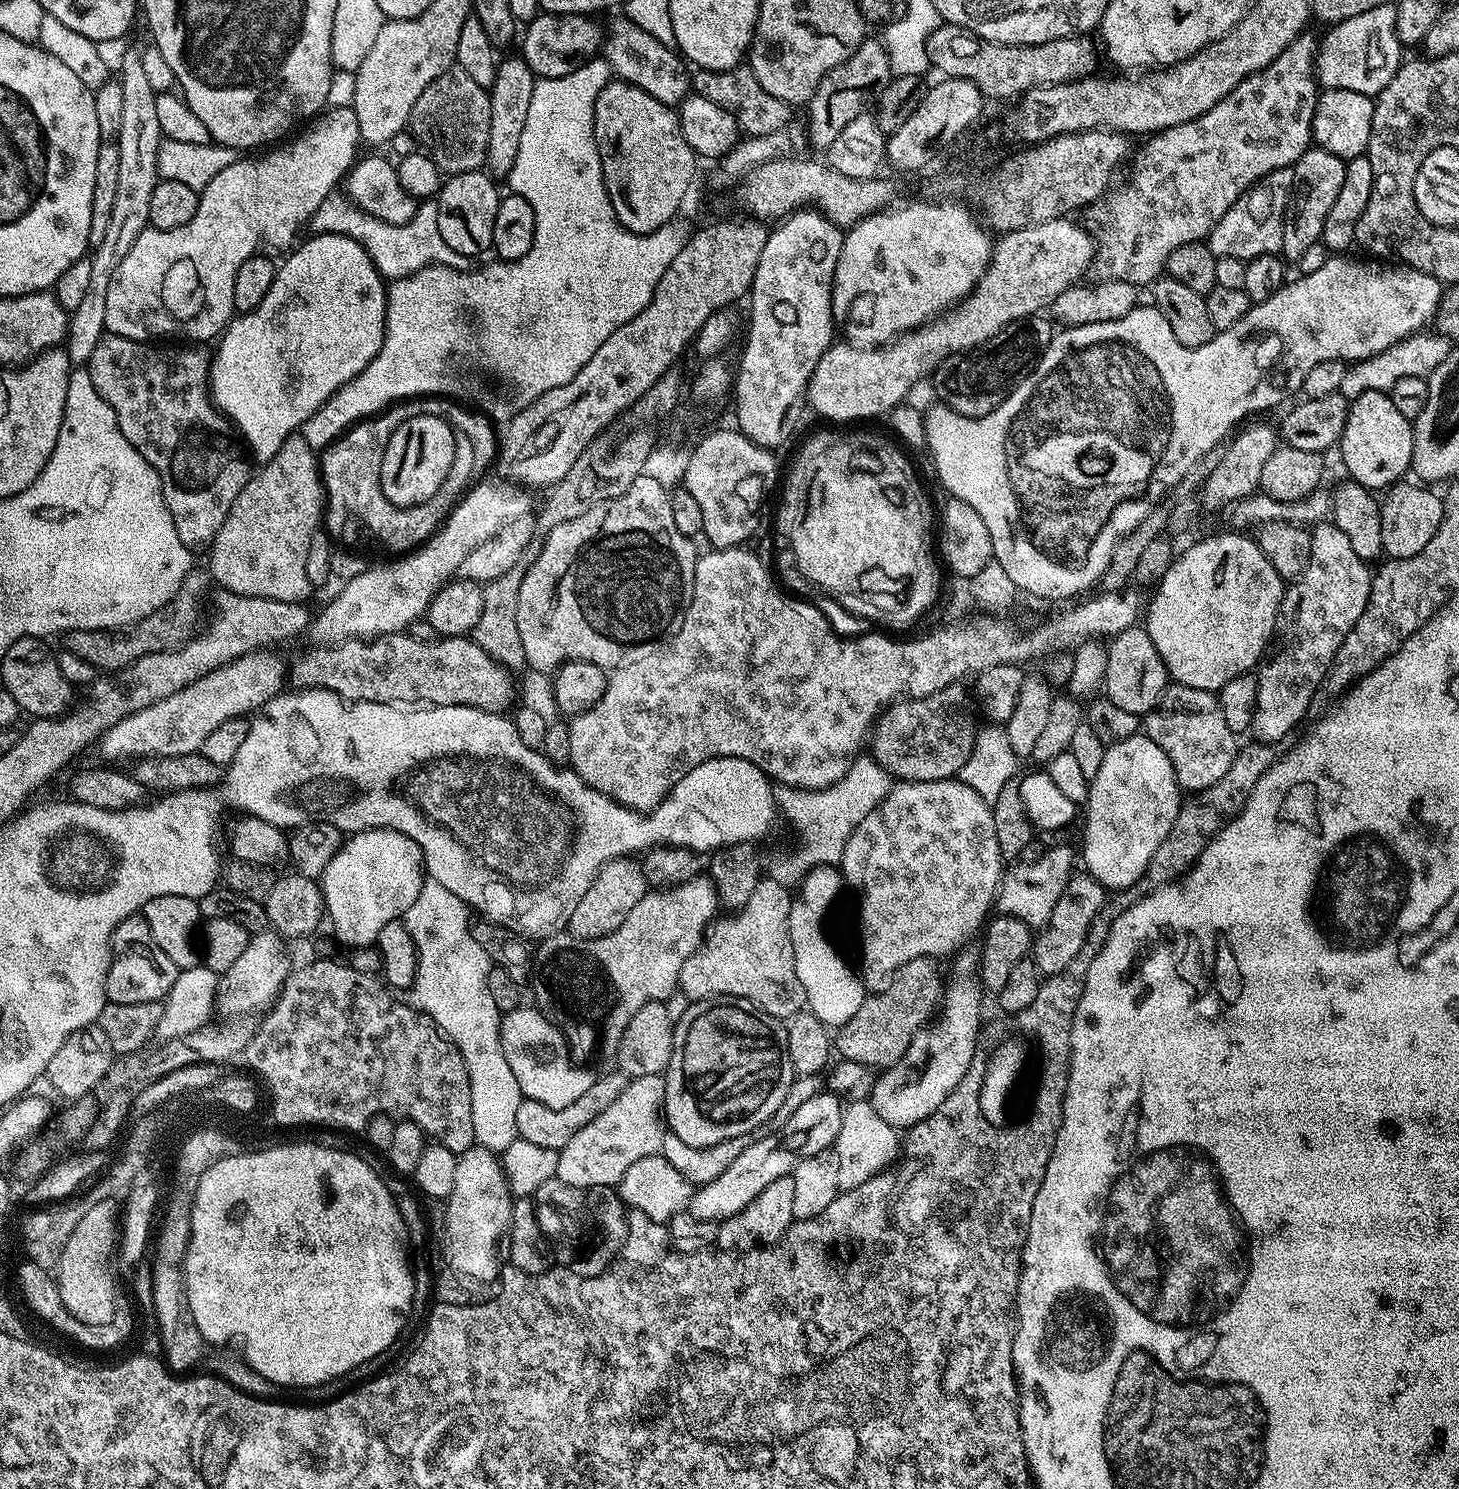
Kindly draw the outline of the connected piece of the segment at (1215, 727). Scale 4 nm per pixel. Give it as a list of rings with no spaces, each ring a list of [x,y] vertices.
[[[1173,683],[1164,691],[1159,705],[1143,717],[1142,732],[1162,746],[1174,766],[1177,784],[1188,794],[1214,786],[1230,770],[1230,762],[1234,762],[1238,751],[1237,733],[1226,726],[1219,699],[1213,693],[1185,684]]]

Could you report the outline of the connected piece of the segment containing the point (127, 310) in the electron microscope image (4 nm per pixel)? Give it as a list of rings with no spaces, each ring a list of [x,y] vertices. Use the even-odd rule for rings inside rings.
[[[332,106],[327,110],[321,111],[319,115],[311,121],[309,132],[301,134],[297,140],[289,139],[279,146],[273,147],[265,156],[256,156],[253,160],[244,160],[237,158],[226,170],[214,174],[214,178],[200,192],[200,201],[198,202],[198,214],[186,222],[186,226],[178,226],[178,230],[158,230],[154,227],[147,227],[140,232],[137,240],[131,246],[129,252],[121,258],[121,265],[114,272],[110,279],[109,289],[106,290],[106,316],[105,329],[113,336],[125,336],[131,340],[151,341],[151,336],[185,336],[188,342],[204,342],[200,340],[215,341],[223,333],[224,329],[232,323],[236,307],[234,306],[234,278],[238,278],[238,266],[246,262],[246,258],[257,255],[261,251],[260,243],[263,242],[268,248],[287,249],[293,243],[292,239],[296,236],[296,231],[300,227],[307,225],[312,216],[322,206],[322,202],[329,199],[337,191],[336,183],[343,181],[352,165],[358,159],[356,147],[361,147],[360,131],[358,130],[358,118],[356,111],[350,106]]]

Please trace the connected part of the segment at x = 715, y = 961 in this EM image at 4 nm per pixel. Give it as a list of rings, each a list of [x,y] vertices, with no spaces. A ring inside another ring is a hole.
[[[761,878],[754,894],[750,894],[750,902],[745,908],[735,914],[728,914],[725,920],[713,919],[704,929],[704,939],[699,948],[682,966],[679,991],[688,995],[689,1001],[710,1000],[717,996],[737,996],[754,1002],[771,1016],[787,1018],[805,1011],[806,1001],[804,987],[798,982],[798,970],[794,962],[794,946],[788,933],[790,910],[794,899],[793,893],[788,893],[789,885],[783,879],[768,880]]]

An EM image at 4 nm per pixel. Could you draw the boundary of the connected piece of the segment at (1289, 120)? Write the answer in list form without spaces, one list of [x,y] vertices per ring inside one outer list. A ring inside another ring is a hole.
[[[1301,32],[1270,66],[1247,76],[1206,114],[1182,126],[1163,128],[1147,139],[1144,157],[1138,161],[1138,167],[1148,174],[1144,188],[1154,190],[1160,206],[1178,206],[1178,246],[1203,241],[1251,184],[1279,168],[1292,168],[1313,143],[1318,40],[1310,33]]]

